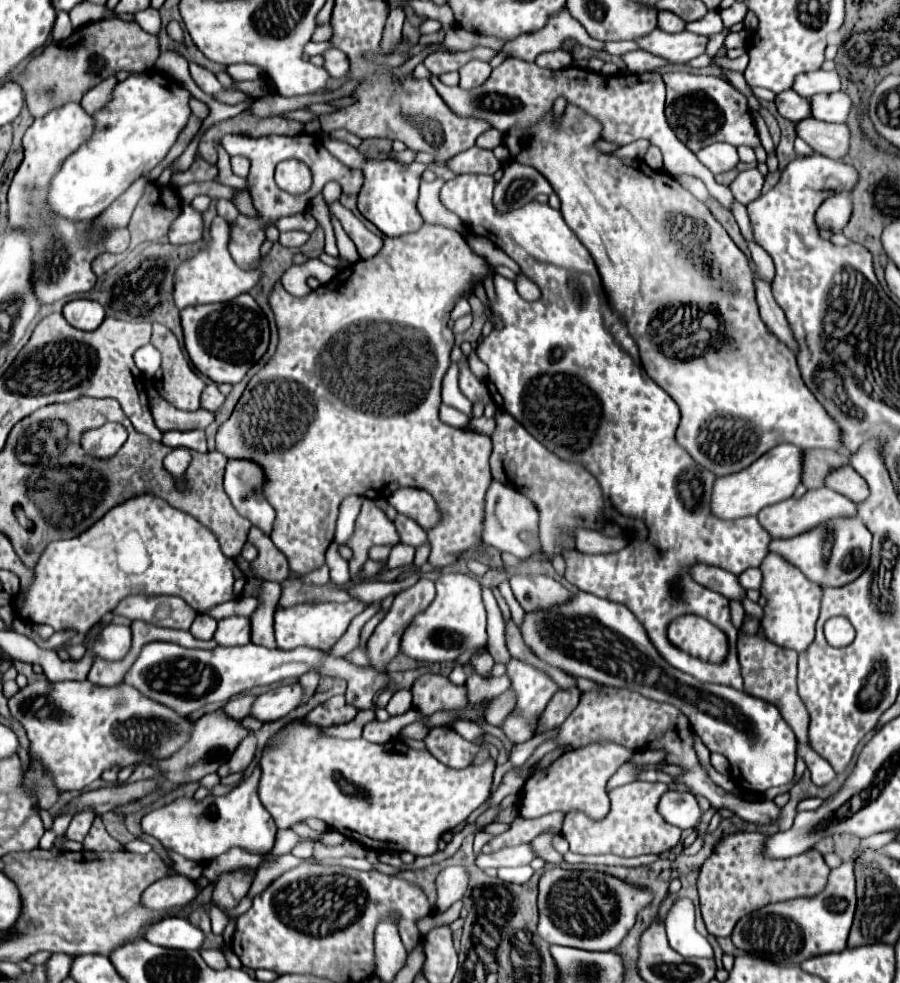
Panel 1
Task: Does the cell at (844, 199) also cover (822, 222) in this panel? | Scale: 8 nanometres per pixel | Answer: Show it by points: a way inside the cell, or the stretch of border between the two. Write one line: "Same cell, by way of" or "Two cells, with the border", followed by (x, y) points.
Same cell, by way of (834, 212)

